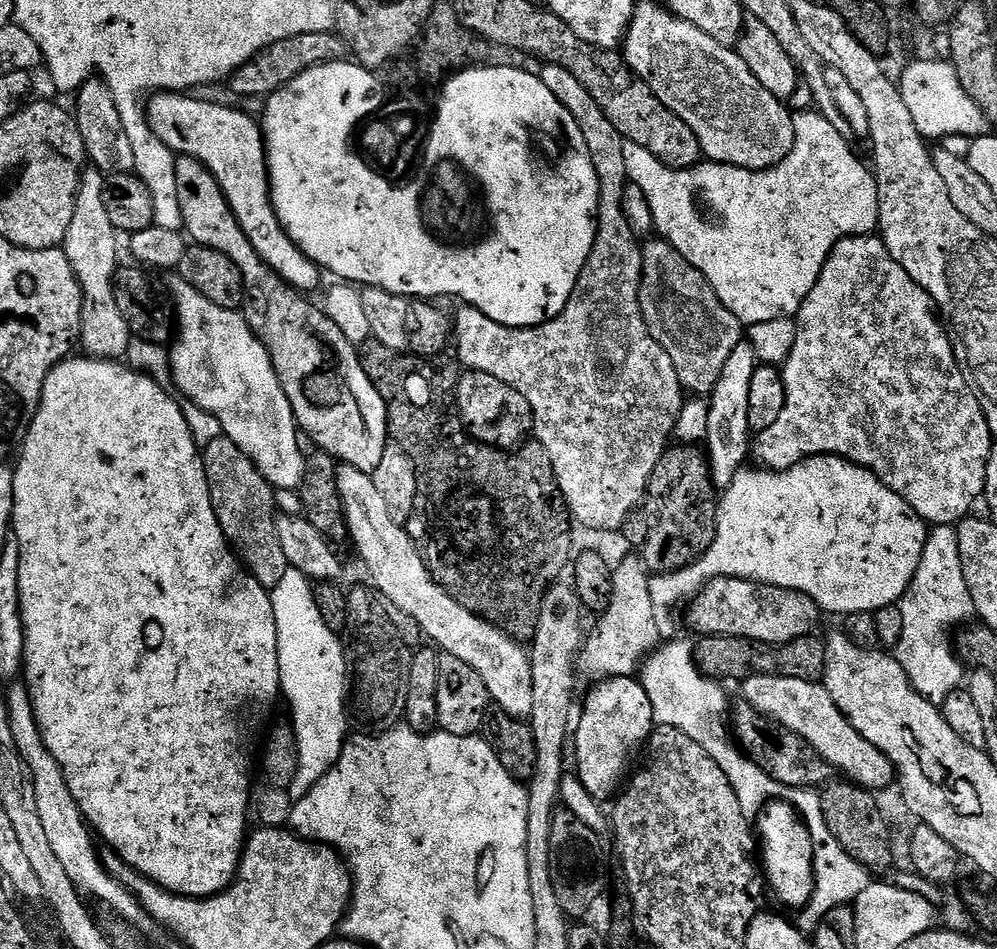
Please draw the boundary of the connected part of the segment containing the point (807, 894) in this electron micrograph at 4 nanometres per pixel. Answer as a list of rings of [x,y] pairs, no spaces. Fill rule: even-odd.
[[[769,802],[759,813],[758,852],[764,855],[762,876],[772,887],[772,892],[788,908],[799,910],[810,902],[814,890],[814,846],[808,833],[808,827],[800,819],[799,812],[790,804]]]

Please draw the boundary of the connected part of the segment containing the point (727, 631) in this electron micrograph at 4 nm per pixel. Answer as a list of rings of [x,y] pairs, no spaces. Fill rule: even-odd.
[[[719,576],[714,578],[704,589],[687,605],[688,624],[694,631],[700,632],[701,637],[706,636],[737,636],[743,640],[751,640],[756,644],[770,644],[779,646],[789,644],[803,636],[811,636],[817,631],[820,624],[822,610],[806,594],[789,588],[779,588],[773,584],[760,584],[757,580],[743,580],[742,578],[730,578]]]

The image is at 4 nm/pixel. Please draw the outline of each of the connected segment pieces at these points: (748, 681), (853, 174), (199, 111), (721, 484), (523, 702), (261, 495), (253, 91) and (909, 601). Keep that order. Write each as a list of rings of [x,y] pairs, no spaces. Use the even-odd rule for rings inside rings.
[[[751,676],[743,680],[739,688],[741,694],[744,695],[741,696],[743,703],[749,704],[754,710],[758,710],[760,715],[767,718],[771,723],[780,724],[786,730],[801,736],[833,770],[837,773],[845,772],[848,775],[845,777],[851,783],[859,784],[860,787],[869,790],[888,788],[891,784],[893,787],[894,769],[892,763],[880,750],[870,746],[870,742],[866,742],[866,738],[862,738],[862,734],[858,734],[858,730],[854,730],[854,726],[850,726],[850,722],[842,714],[842,710],[838,710],[834,698],[830,698],[830,694],[824,689],[823,683],[802,682],[802,678]]]
[[[815,110],[797,111],[792,117],[792,125],[794,126],[794,146],[790,150],[790,154],[774,167],[767,168],[761,172],[755,172],[749,168],[739,168],[729,164],[713,164],[711,162],[701,162],[695,168],[677,170],[668,168],[662,162],[658,162],[658,158],[654,158],[654,154],[650,154],[650,150],[646,150],[634,142],[625,140],[622,146],[622,158],[626,158],[626,174],[634,188],[636,184],[637,190],[644,195],[644,200],[648,203],[648,212],[652,215],[653,226],[656,227],[655,235],[659,239],[666,241],[670,246],[674,246],[674,250],[678,250],[678,254],[682,254],[682,258],[686,258],[686,262],[690,262],[690,266],[694,266],[694,270],[702,273],[706,278],[706,282],[710,282],[714,294],[718,294],[722,306],[726,306],[726,310],[730,310],[730,314],[734,314],[734,318],[738,318],[741,325],[744,326],[773,322],[775,319],[793,319],[796,313],[799,312],[802,302],[806,302],[810,290],[814,290],[814,282],[818,282],[818,278],[828,261],[828,255],[832,253],[837,242],[845,240],[848,236],[873,235],[880,226],[878,186],[876,185],[873,169],[865,161],[864,165],[852,153],[851,148],[844,141],[846,139],[845,135],[838,130],[834,130],[834,126],[830,126],[827,118]],[[699,196],[708,203],[709,210],[720,219],[720,224],[700,224],[700,204],[696,201]]]
[[[158,92],[149,95],[146,100],[146,119],[150,130],[173,154],[189,156],[204,164],[222,190],[226,202],[232,207],[232,213],[238,218],[246,238],[250,238],[250,246],[258,250],[258,254],[285,284],[301,294],[312,294],[308,292],[319,286],[322,272],[284,233],[284,227],[280,225],[276,216],[272,205],[272,189],[268,183],[268,162],[261,125],[257,121],[255,124],[246,113],[239,112],[236,108],[227,108],[224,104],[211,104],[208,100],[195,100],[192,96],[195,95],[179,92]]]
[[[741,342],[730,354],[726,366],[722,366],[722,378],[712,388],[708,405],[708,438],[706,441],[706,459],[713,485],[723,490],[745,467],[750,456],[750,429],[748,411],[750,410],[750,386],[756,373],[758,361],[752,345]]]
[[[340,466],[337,467],[336,470],[336,481],[338,482],[338,495],[340,496],[340,501],[344,507],[344,522],[348,526],[348,536],[350,537],[350,540],[353,540],[353,542],[356,543],[356,548],[360,551],[360,556],[364,559],[364,564],[368,567],[368,572],[372,575],[373,582],[376,583],[377,589],[375,588],[375,591],[379,593],[381,597],[384,595],[385,598],[388,599],[398,611],[405,612],[405,614],[408,615],[409,618],[412,619],[413,622],[416,623],[417,626],[420,627],[421,630],[433,640],[431,643],[435,645],[441,653],[453,656],[454,658],[462,658],[462,662],[466,662],[466,666],[470,666],[470,670],[478,670],[478,678],[482,678],[482,682],[486,682],[486,690],[488,691],[491,703],[495,705],[495,707],[500,708],[506,714],[510,714],[511,716],[517,718],[528,717],[530,714],[530,694],[532,693],[532,661],[529,653],[525,651],[525,649],[523,652],[523,650],[520,649],[523,647],[521,647],[517,641],[513,640],[511,636],[508,636],[505,632],[499,632],[493,624],[486,622],[480,616],[475,616],[470,610],[466,610],[466,606],[462,606],[458,602],[454,602],[454,598],[450,598],[450,594],[446,594],[446,590],[434,582],[434,578],[431,574],[429,574],[428,568],[424,565],[424,557],[421,549],[418,547],[417,541],[413,539],[413,537],[411,540],[411,538],[403,532],[405,529],[401,527],[401,525],[396,524],[393,519],[390,518],[390,515],[386,512],[386,505],[382,500],[382,495],[379,494],[376,486],[374,486],[374,482],[372,481],[372,477],[369,473],[358,470],[357,468]]]
[[[226,435],[214,438],[202,450],[206,482],[210,486],[210,502],[222,526],[222,534],[228,539],[228,547],[236,553],[236,559],[248,569],[248,573],[271,590],[282,582],[282,574],[289,568],[286,554],[282,554],[282,545],[278,542],[275,506],[275,494],[267,478],[258,470],[246,453]]]
[[[335,31],[315,32],[314,34],[294,34],[294,38],[282,38],[282,42],[274,42],[269,48],[264,48],[257,56],[250,58],[241,68],[237,68],[226,81],[226,87],[236,96],[245,96],[248,100],[256,100],[273,96],[279,88],[284,88],[298,74],[310,70],[314,66],[334,64],[343,61],[349,55],[347,44],[336,35]]]
[[[935,525],[931,532],[929,533],[927,544],[923,550],[922,562],[919,563],[918,570],[915,571],[914,578],[911,580],[910,587],[907,588],[906,594],[903,596],[899,605],[902,610],[902,638],[899,639],[899,644],[894,650],[894,655],[896,660],[906,670],[907,677],[910,678],[911,684],[916,690],[934,705],[941,705],[941,703],[946,699],[946,697],[951,694],[954,690],[957,690],[961,687],[963,683],[966,670],[961,662],[960,658],[956,655],[955,649],[952,647],[952,642],[950,639],[950,632],[948,636],[948,628],[952,627],[952,630],[961,627],[964,623],[971,621],[975,617],[974,602],[970,596],[969,586],[966,584],[965,574],[962,573],[961,566],[961,556],[958,554],[958,538],[957,532],[953,525]]]

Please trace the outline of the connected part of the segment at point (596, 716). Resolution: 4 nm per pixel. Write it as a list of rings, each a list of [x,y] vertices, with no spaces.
[[[611,676],[595,681],[589,688],[592,689],[584,700],[584,709],[579,709],[574,724],[574,775],[595,800],[611,801],[621,791],[633,767],[632,759],[641,755],[652,735],[656,724],[654,706],[650,706],[650,694],[646,694],[636,676]]]

